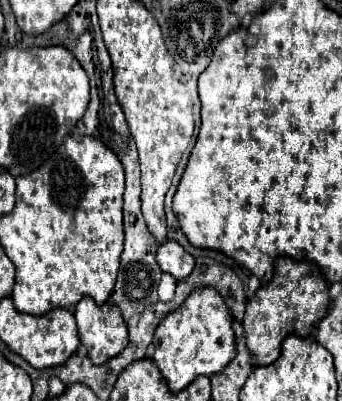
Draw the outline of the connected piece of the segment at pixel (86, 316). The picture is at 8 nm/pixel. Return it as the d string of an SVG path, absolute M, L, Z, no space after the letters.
M82 298L74 310L80 342L88 350L92 364L100 366L118 356L128 344L128 328L114 304L98 306L92 298Z

